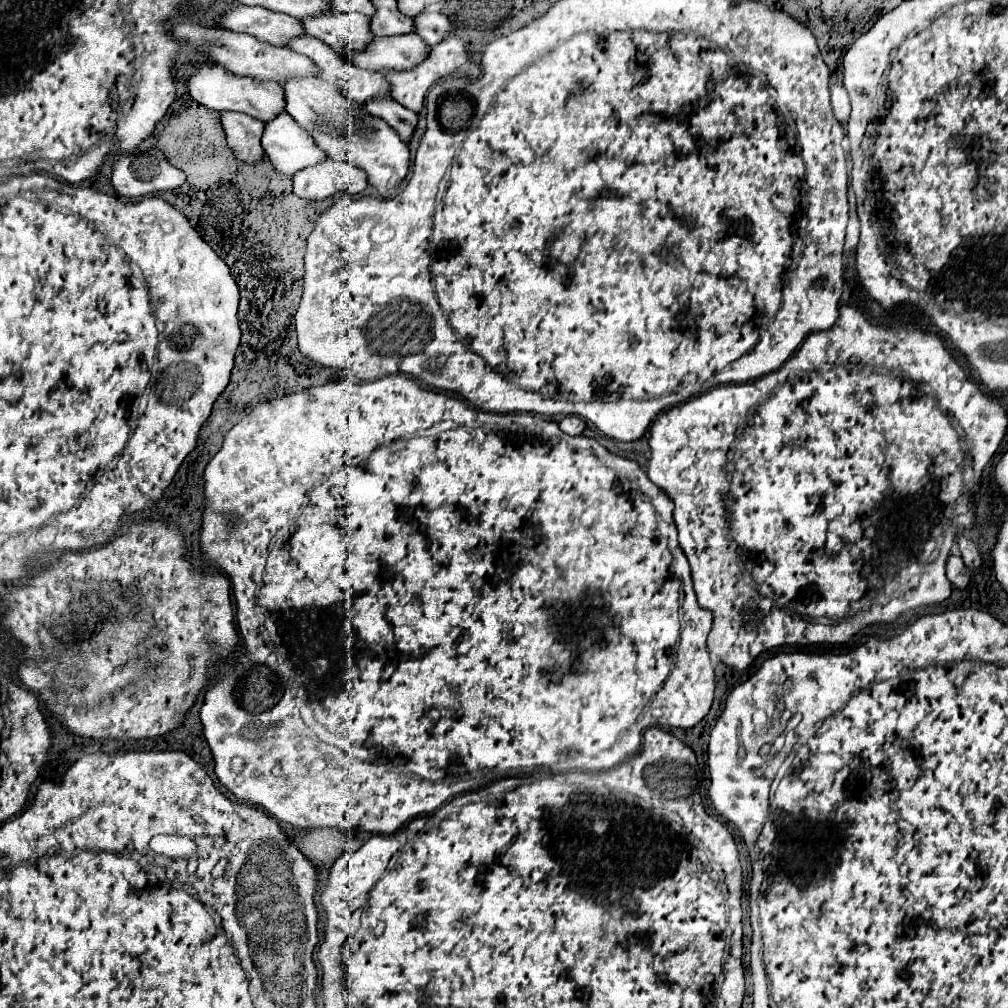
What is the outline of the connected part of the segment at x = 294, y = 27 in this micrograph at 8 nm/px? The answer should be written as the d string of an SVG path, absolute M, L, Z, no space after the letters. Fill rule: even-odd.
M233 6L219 20L227 30L251 34L261 42L271 46L287 46L291 36L303 36L303 28L299 28L299 20L287 14L271 12L261 6Z

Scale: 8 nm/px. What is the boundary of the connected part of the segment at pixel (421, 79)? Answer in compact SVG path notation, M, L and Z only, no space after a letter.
M451 36L451 38L443 40L441 44L433 46L433 50L427 56L427 60L421 62L417 68L405 70L405 72L385 72L387 80L391 82L391 94L393 94L393 98L399 104L403 104L405 108L409 108L409 110L413 110L417 114L423 108L423 100L425 100L427 90L435 82L439 82L439 80L443 80L447 76L457 76L457 74L463 76L463 78L469 78L469 80L475 80L479 76L479 66L471 60L471 52L469 52L467 44L461 38L457 38L457 36Z

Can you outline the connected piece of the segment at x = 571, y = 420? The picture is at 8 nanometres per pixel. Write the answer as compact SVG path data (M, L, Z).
M567 416L559 422L559 428L565 432L565 434L571 434L571 436L577 436L583 432L585 428L585 422L579 418L579 416Z

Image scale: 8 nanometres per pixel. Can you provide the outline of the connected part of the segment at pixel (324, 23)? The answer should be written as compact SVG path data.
M353 12L321 14L315 18L305 18L301 20L301 24L309 36L323 40L327 46L343 52L345 56L367 50L367 46L375 38L371 34L371 20L363 14Z

